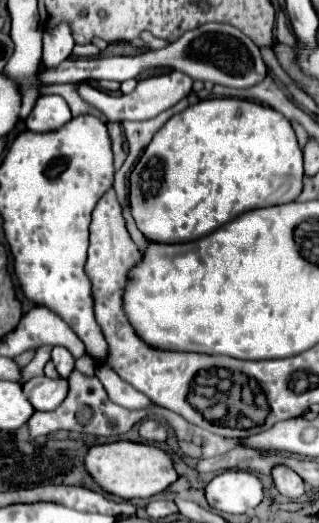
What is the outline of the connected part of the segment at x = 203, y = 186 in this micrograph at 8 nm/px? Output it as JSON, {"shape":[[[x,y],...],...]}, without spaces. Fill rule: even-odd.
{"shape":[[[211,98],[211,100],[202,100],[195,104],[195,106],[189,106],[189,108],[183,110],[181,114],[173,116],[155,136],[153,136],[153,142],[145,148],[143,156],[139,158],[135,170],[131,172],[129,176],[129,204],[131,204],[131,214],[137,222],[137,228],[143,232],[143,236],[147,240],[153,240],[153,242],[165,242],[165,244],[177,244],[177,242],[189,242],[189,240],[197,240],[213,230],[217,230],[219,226],[223,226],[225,222],[233,220],[235,216],[247,212],[247,210],[253,210],[253,208],[265,208],[265,206],[277,206],[277,204],[287,204],[287,202],[293,202],[301,190],[303,190],[303,156],[301,156],[301,150],[299,150],[299,144],[297,144],[297,136],[289,124],[289,120],[279,114],[277,110],[269,108],[269,106],[261,106],[257,102],[249,102],[249,100],[237,100],[237,98]],[[143,188],[157,188],[155,194],[147,194],[143,192]]]}

